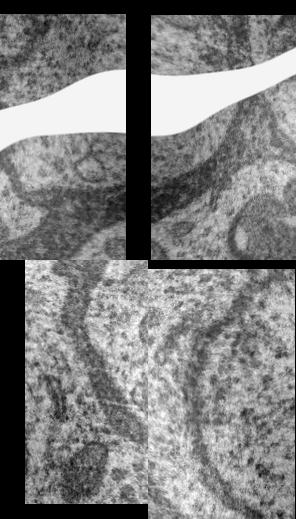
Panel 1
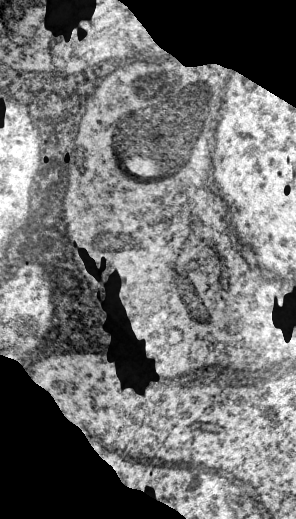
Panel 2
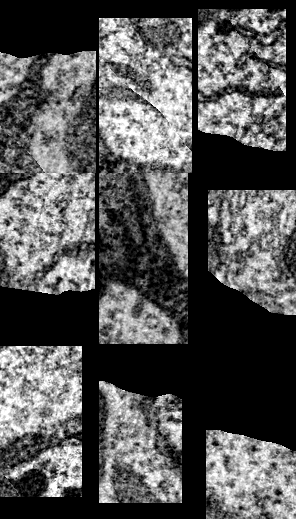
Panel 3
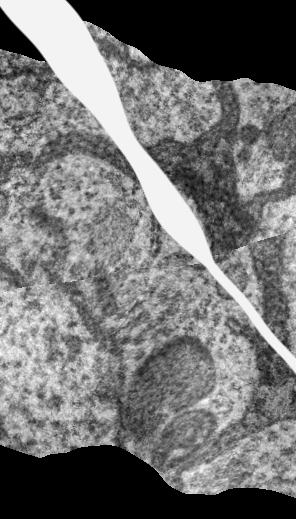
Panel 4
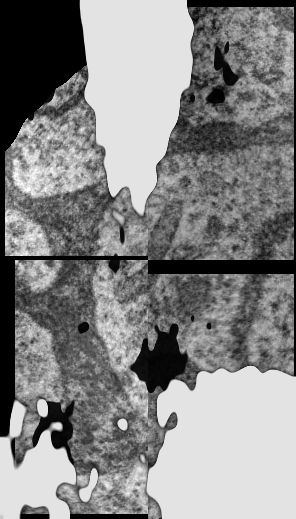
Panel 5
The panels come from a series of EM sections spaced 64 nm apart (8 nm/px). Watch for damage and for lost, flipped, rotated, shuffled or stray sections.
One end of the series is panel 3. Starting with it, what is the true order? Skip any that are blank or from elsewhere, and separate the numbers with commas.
3, 5, 2, 1, 4

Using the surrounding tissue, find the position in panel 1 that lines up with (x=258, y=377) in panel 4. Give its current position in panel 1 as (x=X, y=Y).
(x=244, y=162)

